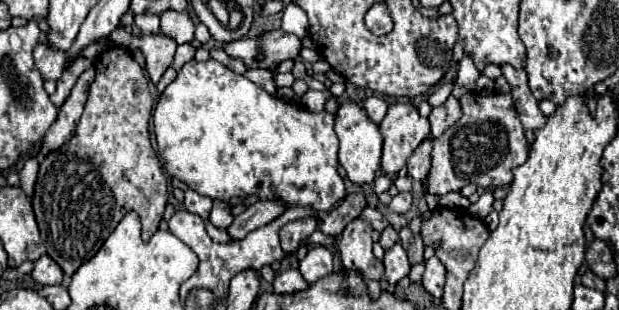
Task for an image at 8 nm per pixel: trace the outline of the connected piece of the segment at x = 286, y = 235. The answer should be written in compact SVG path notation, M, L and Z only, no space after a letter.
M313 216L285 224L281 228L281 248L283 248L283 252L295 252L299 242L309 238L317 230L317 226L319 226L317 218L313 218Z

